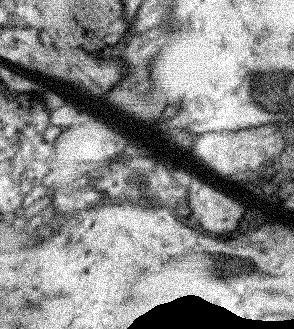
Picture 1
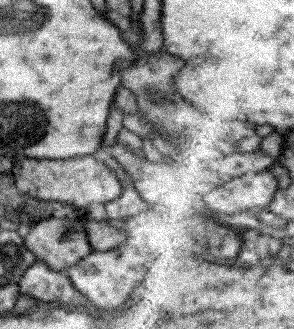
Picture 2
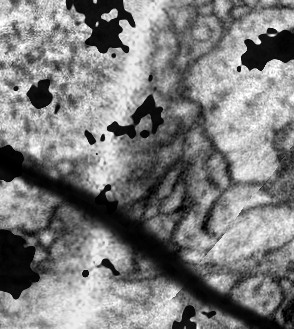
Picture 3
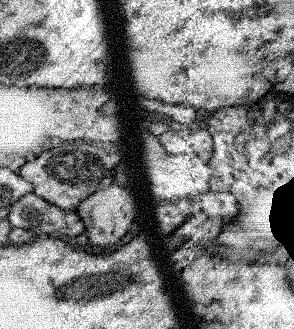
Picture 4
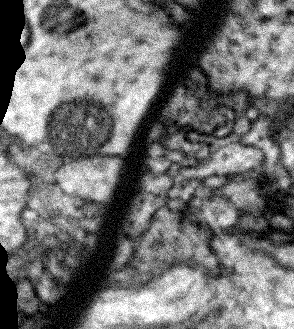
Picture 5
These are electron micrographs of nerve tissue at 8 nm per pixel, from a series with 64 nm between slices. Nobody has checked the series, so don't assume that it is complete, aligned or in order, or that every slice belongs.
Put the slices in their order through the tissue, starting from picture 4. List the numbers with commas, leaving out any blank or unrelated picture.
4, 1, 2, 3, 5

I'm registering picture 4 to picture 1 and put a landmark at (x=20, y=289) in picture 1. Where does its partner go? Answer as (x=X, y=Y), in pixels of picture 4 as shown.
(x=245, y=298)

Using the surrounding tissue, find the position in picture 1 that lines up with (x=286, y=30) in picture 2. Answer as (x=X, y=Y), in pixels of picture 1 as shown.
(x=12, y=26)

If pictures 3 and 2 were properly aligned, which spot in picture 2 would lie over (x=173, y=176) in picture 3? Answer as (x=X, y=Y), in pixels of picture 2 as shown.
(x=145, y=136)

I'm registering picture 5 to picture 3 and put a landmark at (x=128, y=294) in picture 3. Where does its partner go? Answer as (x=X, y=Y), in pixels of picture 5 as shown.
(x=231, y=291)

